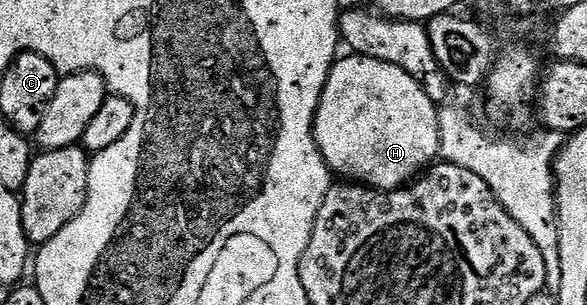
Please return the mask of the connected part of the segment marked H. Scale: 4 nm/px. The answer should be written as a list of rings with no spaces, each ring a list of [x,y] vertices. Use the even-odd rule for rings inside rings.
[[[347,56],[337,60],[326,79],[312,134],[316,136],[324,162],[337,178],[367,185],[370,189],[399,189],[439,158],[440,109],[437,102],[432,101],[420,84],[406,75],[401,67],[376,58]]]

